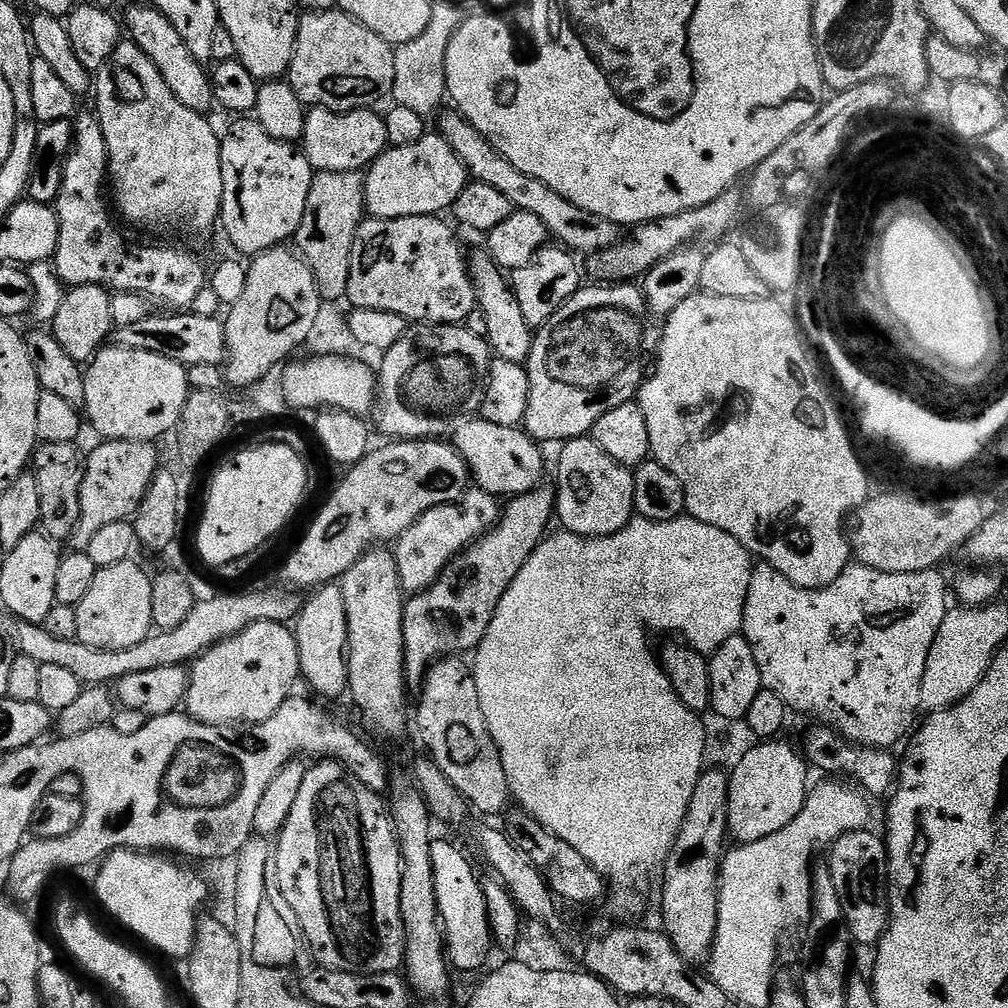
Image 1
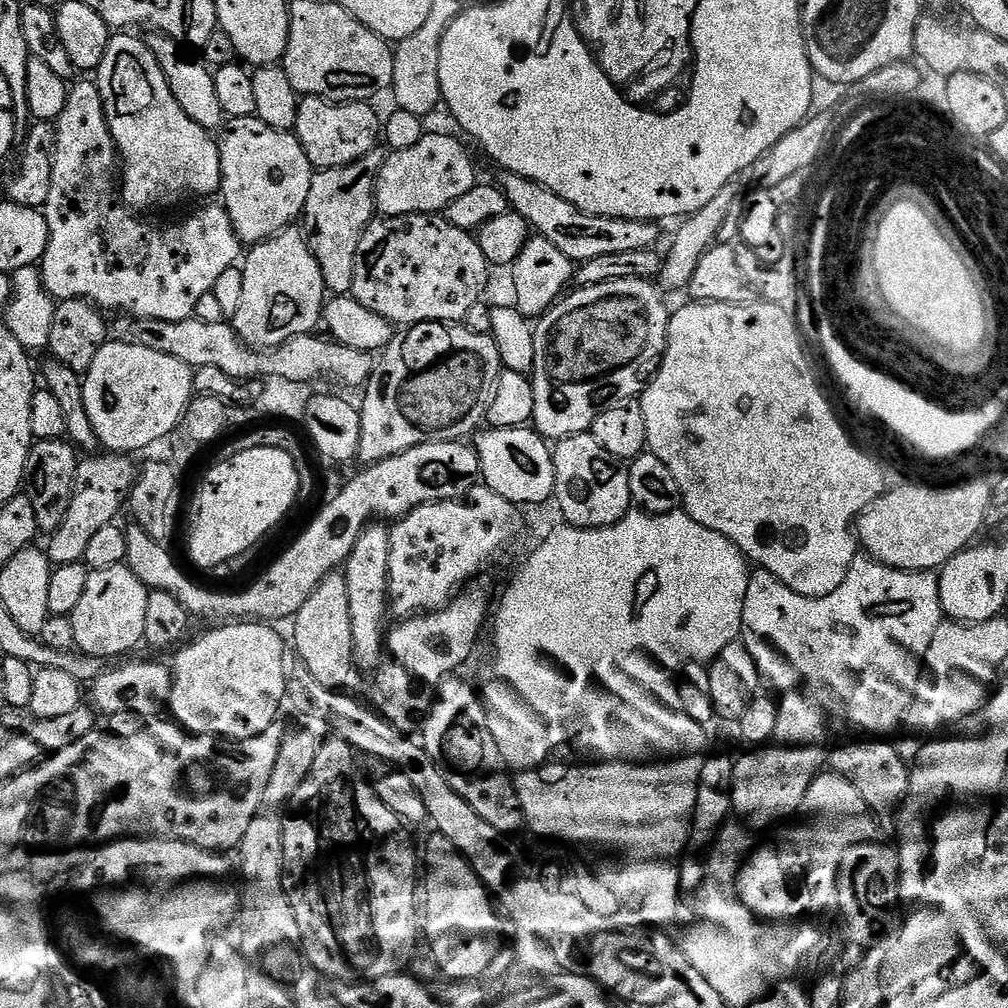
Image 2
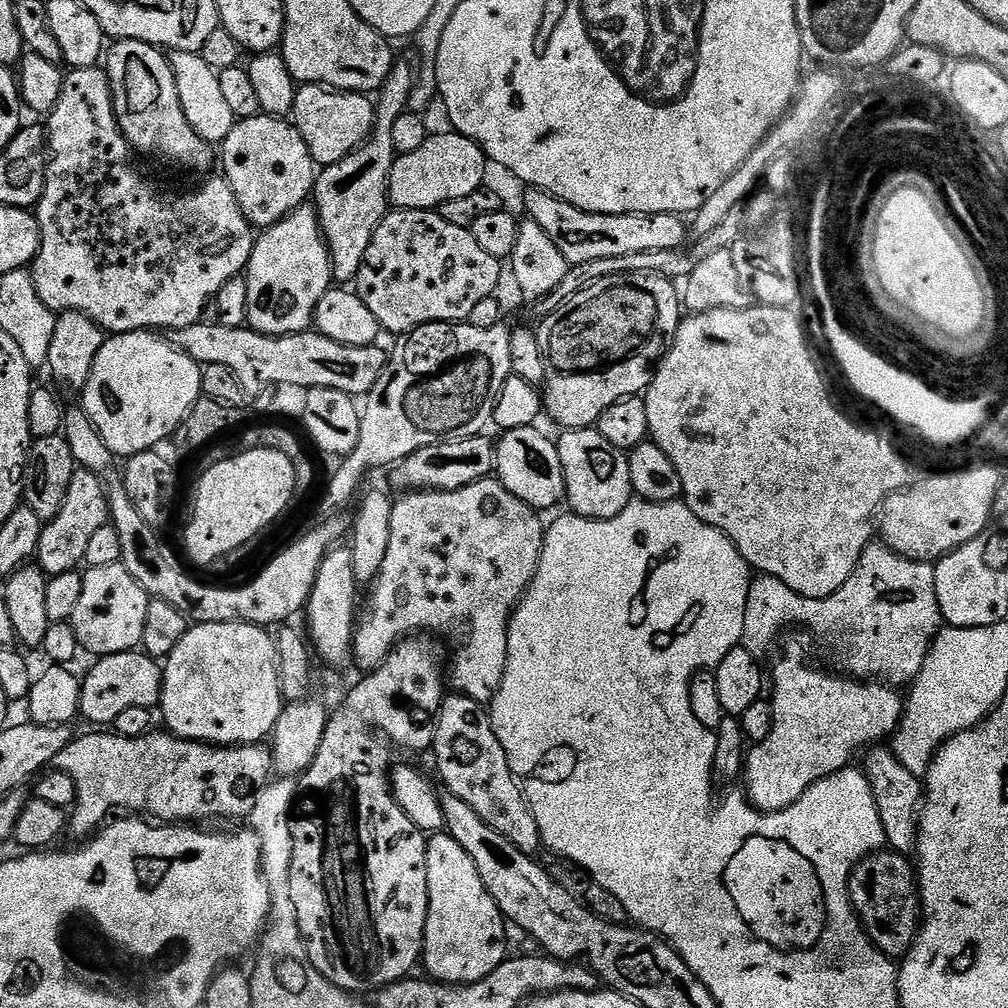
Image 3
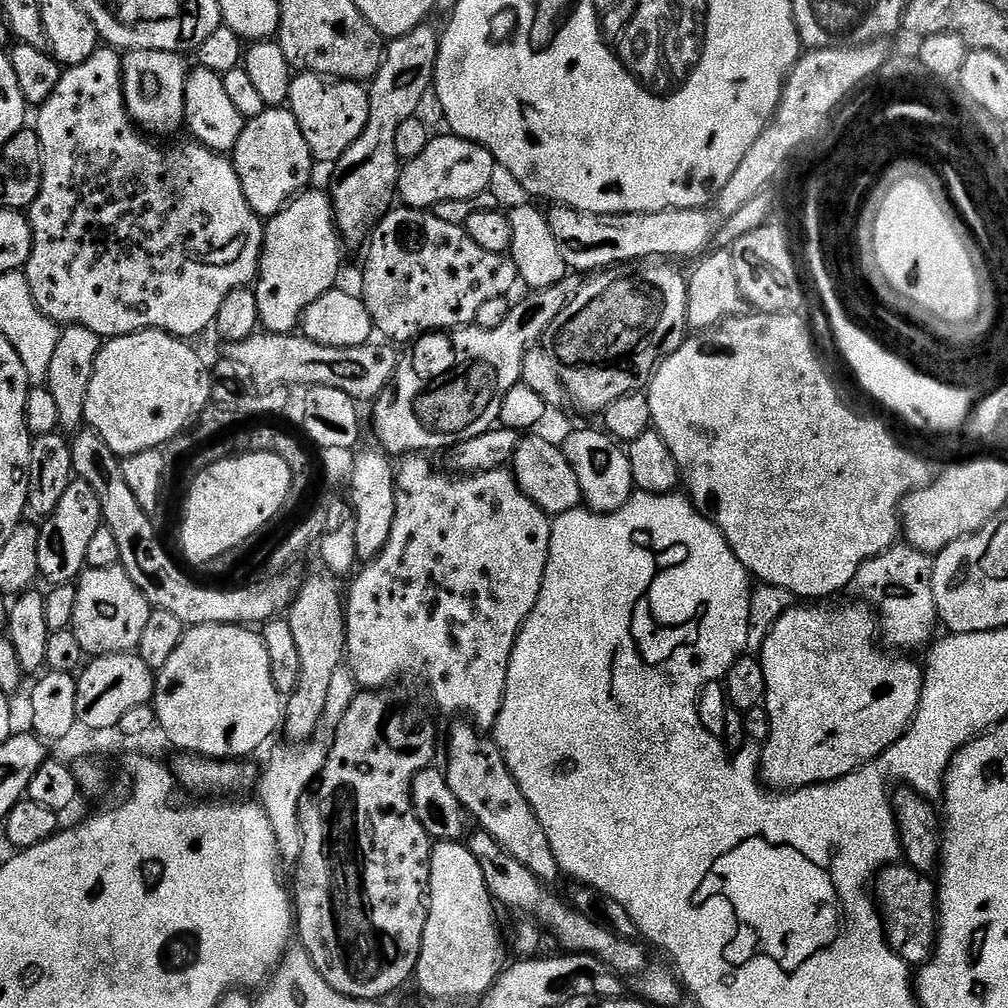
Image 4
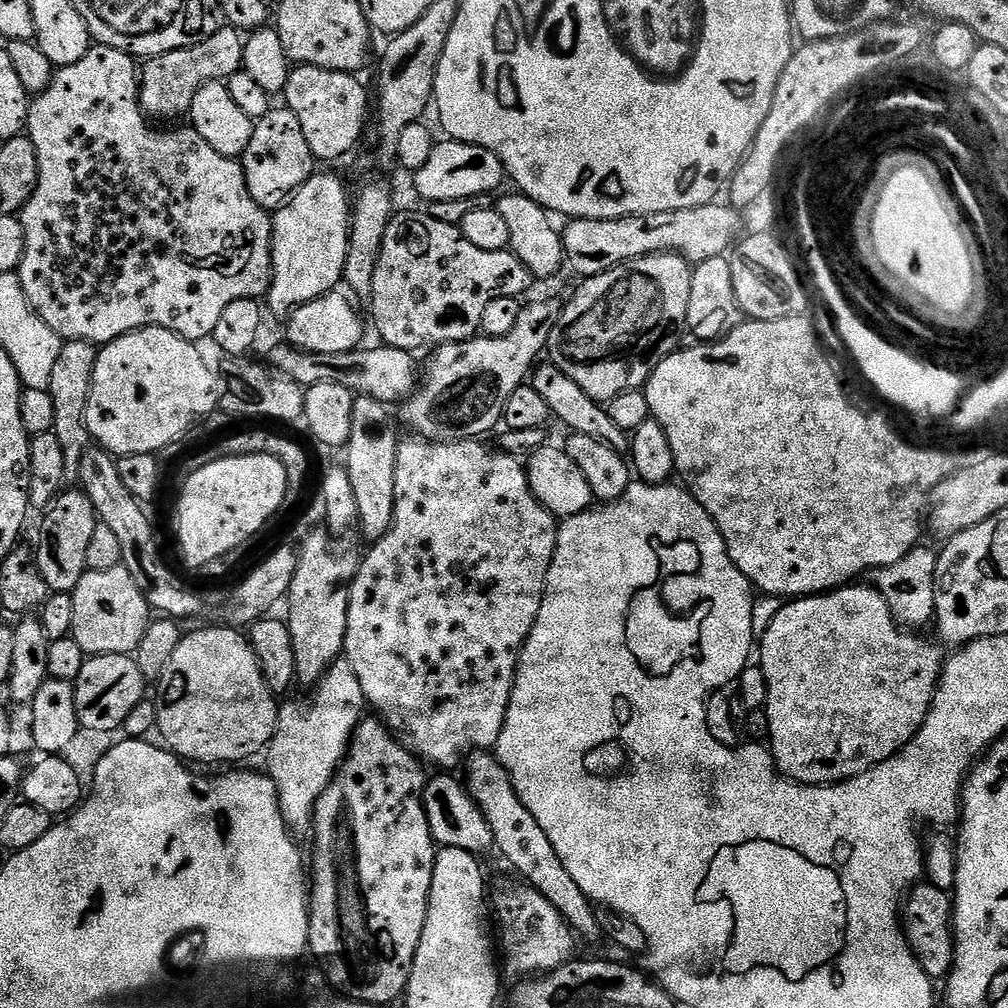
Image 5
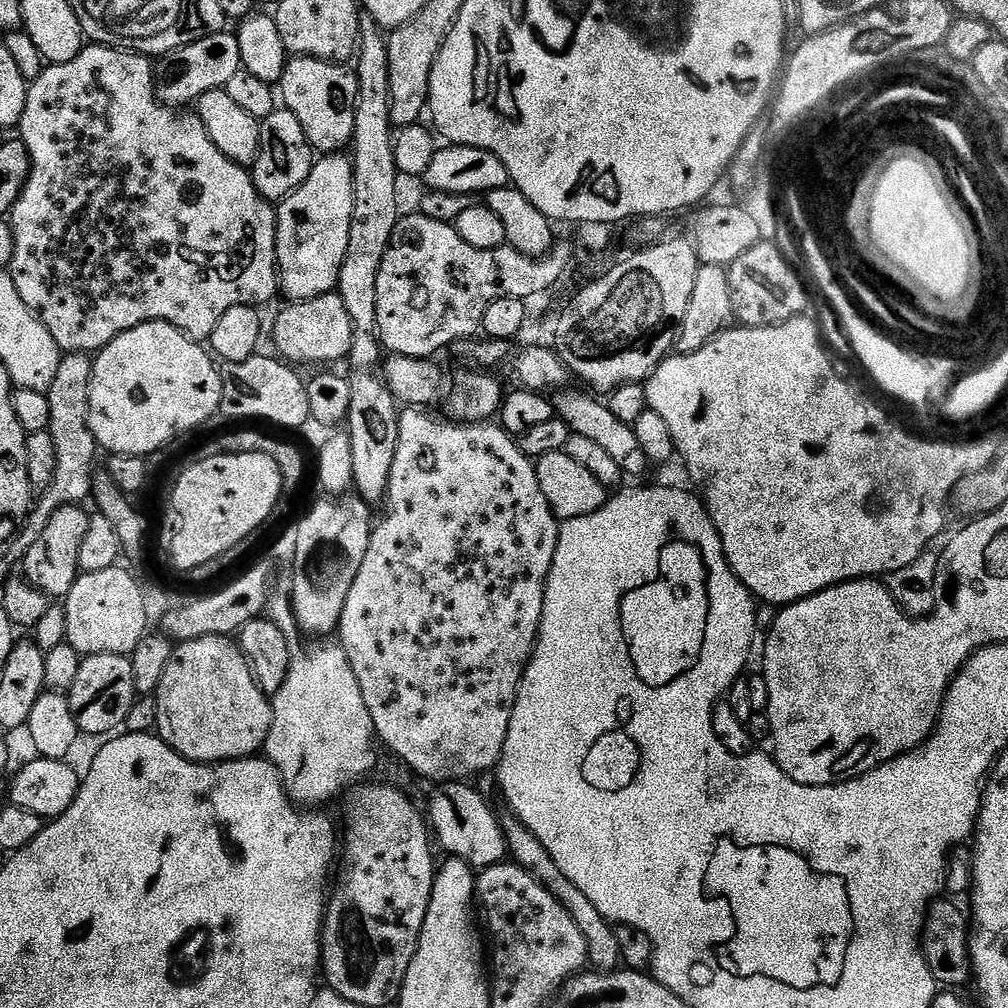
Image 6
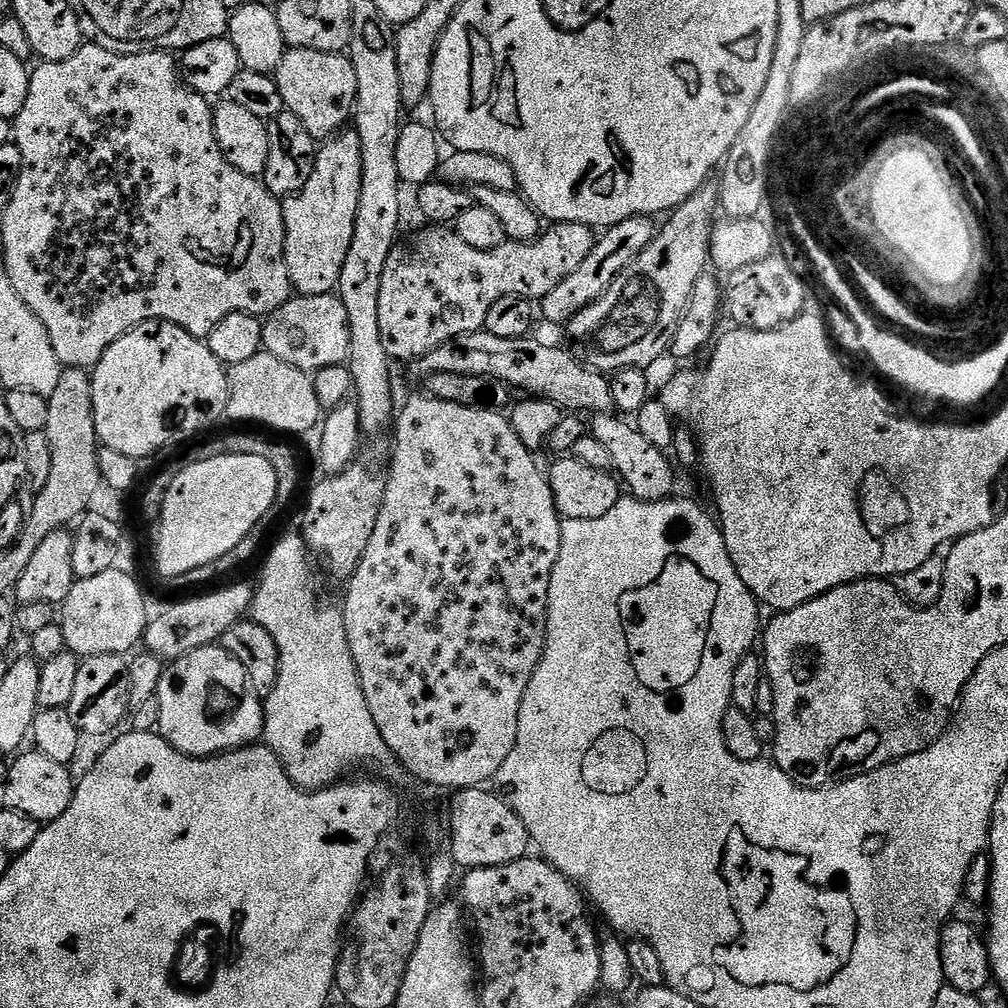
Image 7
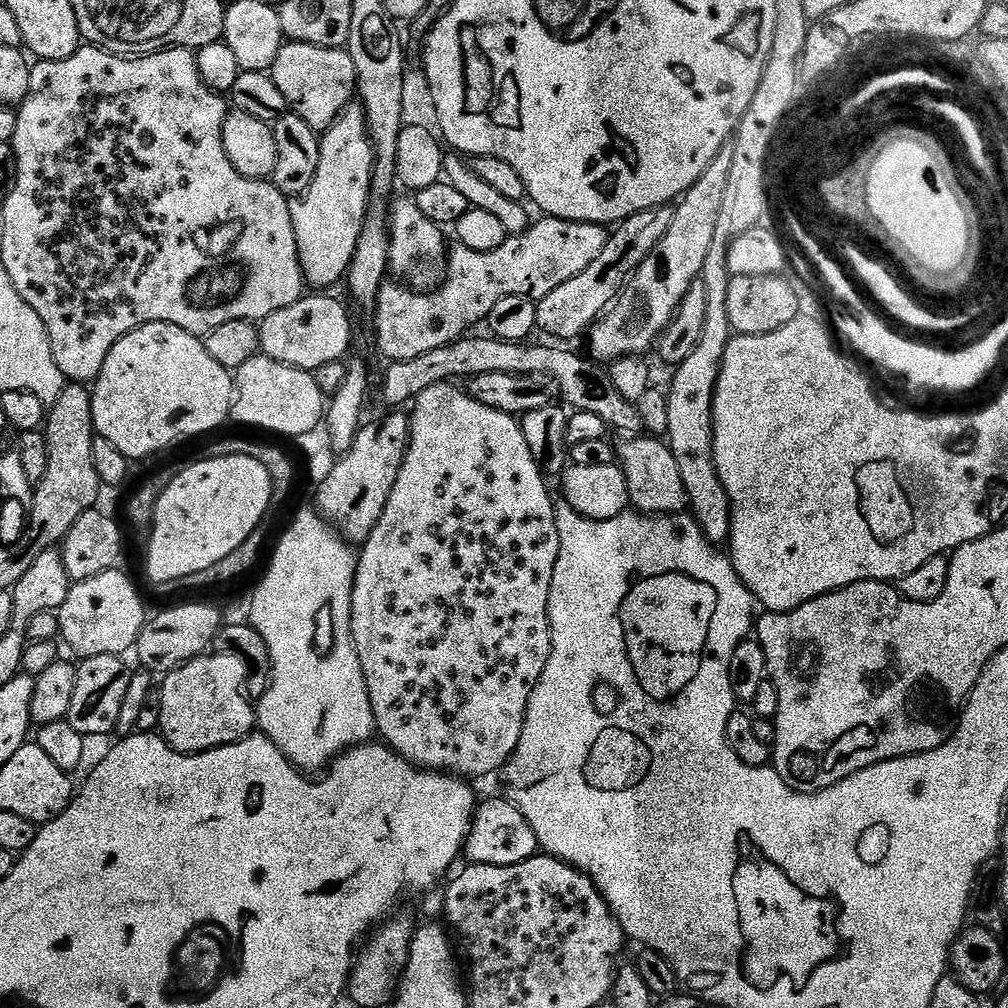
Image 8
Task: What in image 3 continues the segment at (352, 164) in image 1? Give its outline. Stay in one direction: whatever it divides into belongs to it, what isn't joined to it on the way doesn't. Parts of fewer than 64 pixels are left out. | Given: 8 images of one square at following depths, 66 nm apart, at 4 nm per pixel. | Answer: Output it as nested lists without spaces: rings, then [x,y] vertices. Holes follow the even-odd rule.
[[[302,84],[297,87],[290,120],[298,134],[302,134],[312,161],[318,166],[327,166],[342,162],[342,158],[368,143],[376,126],[376,109],[363,92],[334,92],[320,84]]]

